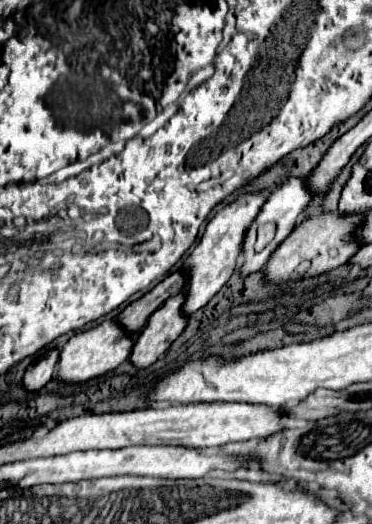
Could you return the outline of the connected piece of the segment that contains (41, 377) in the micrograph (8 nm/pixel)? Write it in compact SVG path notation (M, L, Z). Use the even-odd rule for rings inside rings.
M50 350L34 364L30 364L22 378L22 388L26 392L40 392L48 384L48 380L52 380L56 372L56 362L58 362L58 350Z

